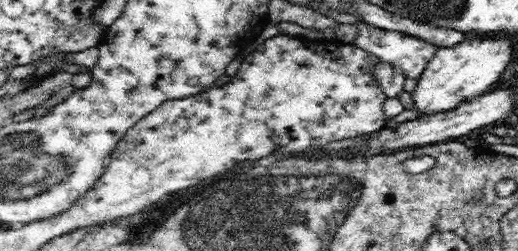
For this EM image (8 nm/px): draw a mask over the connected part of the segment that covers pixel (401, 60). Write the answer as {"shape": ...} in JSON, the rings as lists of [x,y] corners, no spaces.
{"shape":[[[368,23],[358,25],[359,37],[355,43],[412,80],[421,78],[438,48],[438,44],[420,36],[377,28]]]}

